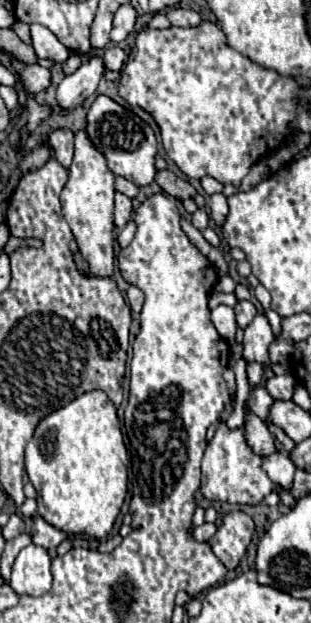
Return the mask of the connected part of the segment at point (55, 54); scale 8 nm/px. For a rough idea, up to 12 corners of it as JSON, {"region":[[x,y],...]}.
{"region":[[41,24],[31,26],[33,48],[41,60],[61,64],[69,50]]}

